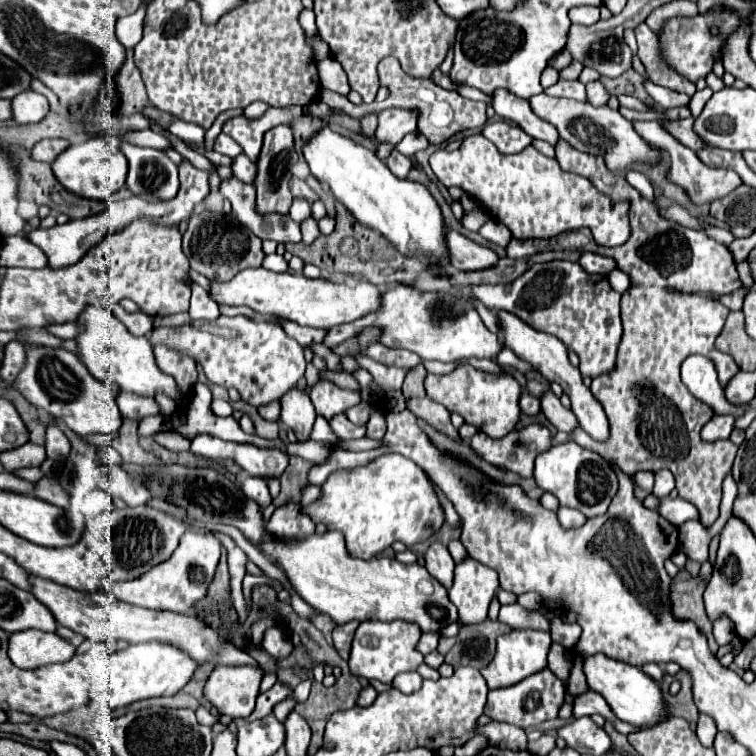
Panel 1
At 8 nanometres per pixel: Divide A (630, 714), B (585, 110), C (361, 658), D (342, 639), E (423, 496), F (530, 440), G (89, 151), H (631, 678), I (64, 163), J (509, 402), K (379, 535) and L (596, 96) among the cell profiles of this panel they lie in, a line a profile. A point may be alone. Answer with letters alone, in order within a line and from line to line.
A H
B
C
D
E K
F
G I
J
L

